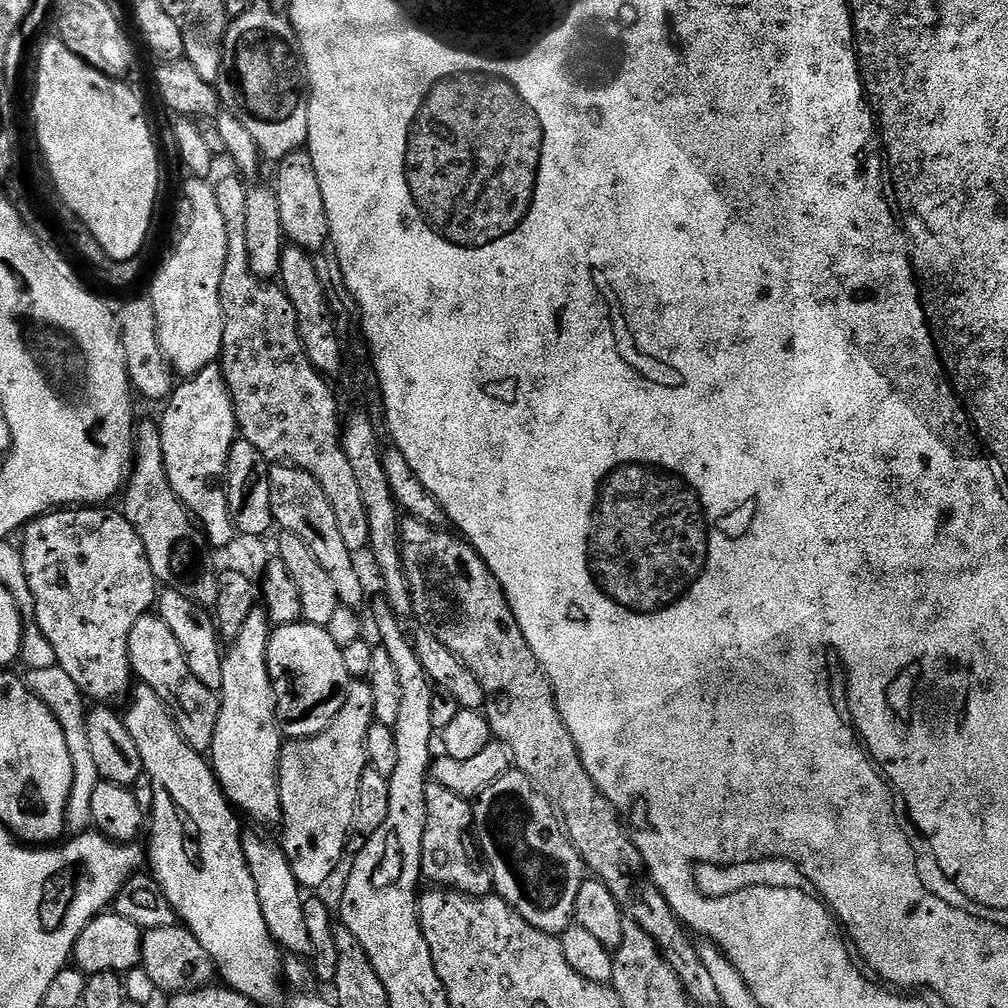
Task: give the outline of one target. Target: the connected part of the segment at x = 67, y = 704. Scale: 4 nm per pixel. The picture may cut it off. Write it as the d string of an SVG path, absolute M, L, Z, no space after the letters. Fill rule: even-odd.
M59 665L43 670L29 670L25 673L24 680L28 688L51 710L66 734L66 746L70 746L70 758L74 762L74 786L70 790L68 812L64 816L64 823L69 833L87 832L93 827L90 801L94 799L94 790L102 781L98 774L98 766L94 766L94 754L90 754L86 707L84 708L85 697L78 690L78 686L71 681L70 674L62 670Z

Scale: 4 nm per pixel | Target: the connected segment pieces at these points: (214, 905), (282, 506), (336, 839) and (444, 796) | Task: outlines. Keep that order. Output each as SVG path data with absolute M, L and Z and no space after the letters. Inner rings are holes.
M137 683L131 689L131 700L132 705L129 706L128 713L126 711L123 713L122 719L125 726L130 730L130 738L134 738L134 746L138 746L138 754L142 754L146 780L148 776L149 782L152 783L152 812L150 808L150 828L152 824L152 833L148 836L148 844L146 843L146 864L149 869L152 867L152 872L150 871L151 879L156 881L159 895L163 899L168 900L170 906L176 911L179 923L187 928L189 932L192 932L194 938L198 938L202 950L206 950L206 954L210 954L213 964L216 965L219 979L224 979L221 981L227 987L238 994L248 997L257 1006L276 1004L280 1000L280 984L282 988L282 949L270 934L270 930L266 926L266 918L262 914L262 902L258 902L258 890L254 886L254 878L250 874L250 868L244 857L244 842L239 824L241 821L238 819L232 805L225 798L223 790L220 789L220 783L216 781L216 774L212 771L209 761L201 753L193 750L182 739L180 731L176 729L175 720L172 719L166 705L158 698L158 694L154 694L154 690L150 690L150 686Z
M277 464L269 467L270 478L270 510L277 529L294 534L310 546L310 554L318 558L322 570L334 582L334 590L341 605L355 609L356 604L364 600L364 584L360 581L360 572L356 569L354 553L346 550L346 541L338 531L338 518L334 518L334 506L330 506L330 498L326 498L326 490L318 486L318 478L314 478L306 470L293 468L290 464Z
M352 680L346 690L346 702L342 710L332 720L332 725L324 732L316 736L305 736L303 740L289 739L280 750L280 801L282 802L282 829L284 828L284 840L282 847L286 858L290 862L290 870L294 870L294 878L300 883L301 889L320 888L336 872L336 867L340 864L340 859L344 856L344 847L348 844L348 832L353 831L356 822L356 803L358 802L358 782L362 778L366 767L366 757L364 755L364 739L368 733L369 726L374 722L374 696L373 690L368 685L367 680Z
M429 782L426 786L426 822L424 823L424 837L422 838L422 854L420 855L420 875L425 881L429 880L429 885L439 886L444 890L455 890L462 892L466 896L487 896L493 891L492 887L492 871L488 869L488 865L477 845L474 835L474 825L472 823L473 805L469 801L463 800L458 794L454 794L454 790L446 790L444 786L435 782Z

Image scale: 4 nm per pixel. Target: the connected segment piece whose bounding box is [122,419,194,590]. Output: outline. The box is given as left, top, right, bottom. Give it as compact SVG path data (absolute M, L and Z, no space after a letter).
M155 419L144 420L141 424L139 421L135 425L132 466L122 489L123 496L124 517L130 522L130 526L134 526L138 538L142 538L150 570L155 574L157 581L168 590L177 586L188 586L188 576L176 576L176 572L172 572L172 544L176 544L176 540L180 540L180 536L188 532L194 520L170 486L162 454L160 425Z

